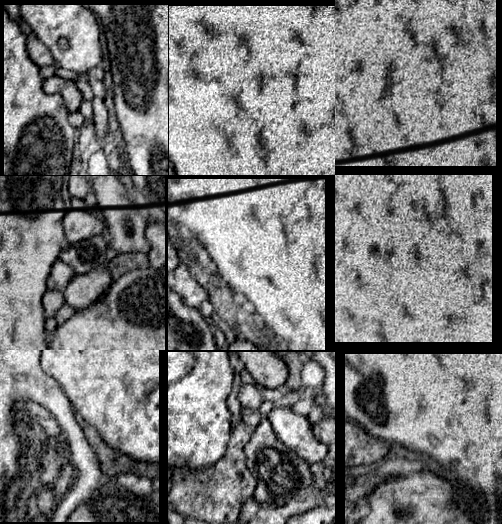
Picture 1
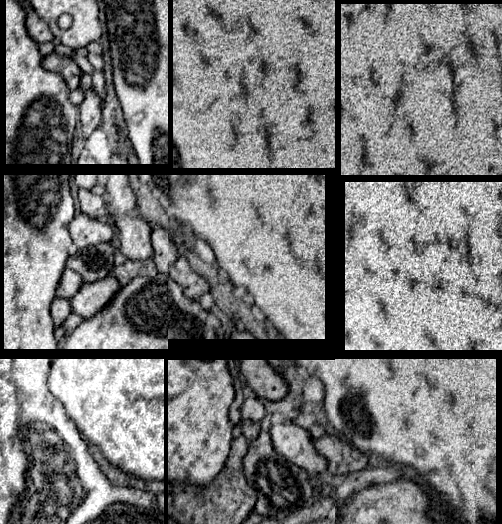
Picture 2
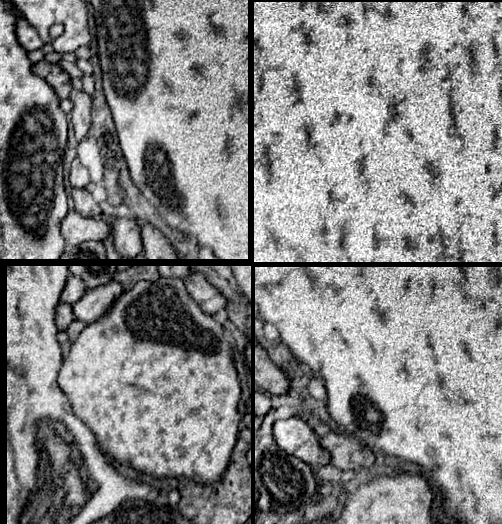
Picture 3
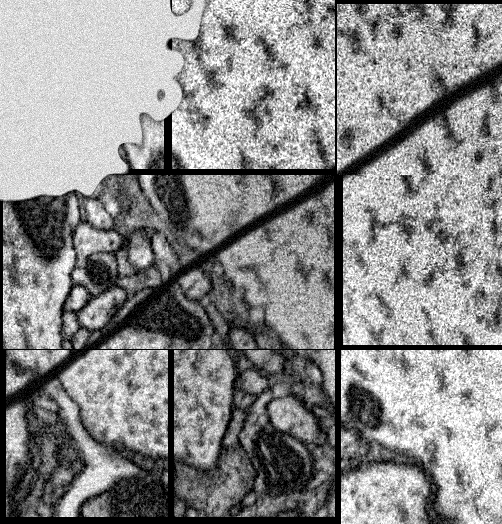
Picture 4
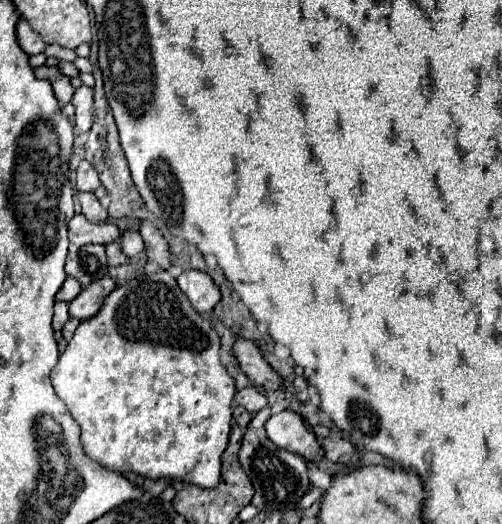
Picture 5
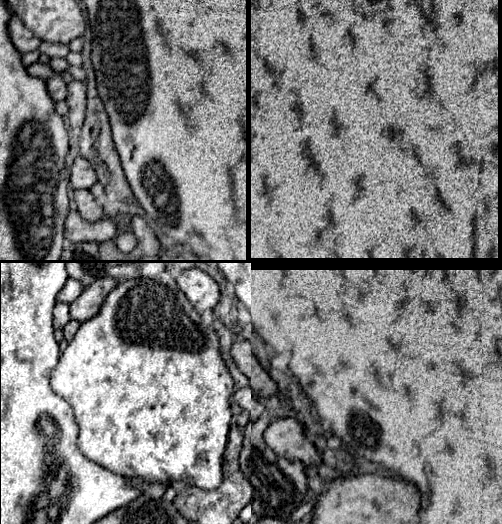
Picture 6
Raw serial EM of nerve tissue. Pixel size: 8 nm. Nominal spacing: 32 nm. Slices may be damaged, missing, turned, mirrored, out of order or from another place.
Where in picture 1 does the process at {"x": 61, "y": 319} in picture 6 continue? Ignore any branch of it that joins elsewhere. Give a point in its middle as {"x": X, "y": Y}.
{"x": 54, "y": 300}

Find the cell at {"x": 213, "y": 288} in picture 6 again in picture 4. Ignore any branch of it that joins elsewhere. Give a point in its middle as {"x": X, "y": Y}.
{"x": 195, "y": 282}

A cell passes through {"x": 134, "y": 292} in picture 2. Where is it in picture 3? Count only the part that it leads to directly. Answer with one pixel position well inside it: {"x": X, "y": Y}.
{"x": 155, "y": 382}

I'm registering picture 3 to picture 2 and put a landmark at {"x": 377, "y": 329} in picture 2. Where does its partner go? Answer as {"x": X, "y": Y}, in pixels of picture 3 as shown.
{"x": 371, "y": 326}

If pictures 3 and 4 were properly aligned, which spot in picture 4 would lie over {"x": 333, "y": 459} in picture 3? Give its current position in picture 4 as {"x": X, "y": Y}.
{"x": 330, "y": 440}

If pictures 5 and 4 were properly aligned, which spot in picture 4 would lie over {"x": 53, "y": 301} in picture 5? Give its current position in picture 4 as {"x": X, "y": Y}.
{"x": 63, "y": 311}

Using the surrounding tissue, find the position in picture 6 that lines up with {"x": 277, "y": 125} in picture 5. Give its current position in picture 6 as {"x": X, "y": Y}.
{"x": 273, "y": 120}

